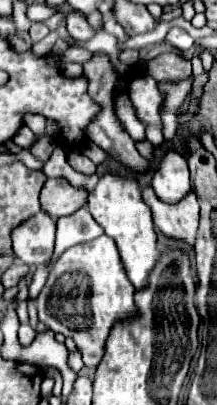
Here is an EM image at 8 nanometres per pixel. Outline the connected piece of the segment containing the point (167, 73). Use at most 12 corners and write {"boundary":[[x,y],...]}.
{"boundary":[[173,53],[151,61],[149,75],[157,83],[191,77],[191,61]]}

